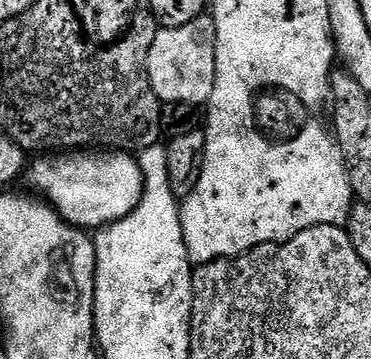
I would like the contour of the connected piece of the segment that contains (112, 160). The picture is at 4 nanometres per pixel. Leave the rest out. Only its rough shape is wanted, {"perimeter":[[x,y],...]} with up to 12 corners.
{"perimeter":[[128,153],[63,158],[28,173],[83,230],[126,218],[143,197]]}

